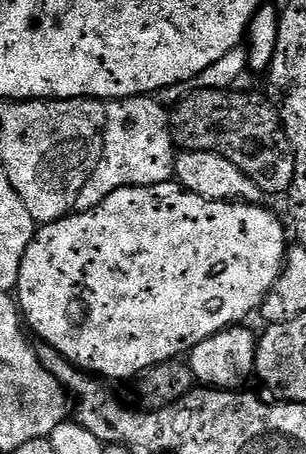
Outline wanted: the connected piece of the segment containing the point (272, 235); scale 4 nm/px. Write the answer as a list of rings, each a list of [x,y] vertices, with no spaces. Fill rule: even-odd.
[[[174,181],[161,183],[155,187],[125,187],[112,193],[103,203],[96,205],[90,211],[78,211],[65,215],[63,219],[39,226],[35,230],[34,239],[28,245],[24,253],[24,261],[20,265],[16,302],[29,330],[35,336],[38,334],[45,346],[56,348],[71,363],[103,380],[130,378],[133,380],[142,372],[149,371],[151,367],[166,365],[177,360],[181,356],[178,355],[181,351],[189,352],[197,343],[220,333],[224,328],[249,320],[246,318],[253,311],[255,314],[261,308],[266,294],[274,289],[275,281],[282,276],[287,250],[286,231],[282,228],[281,221],[266,208],[266,205],[241,201],[221,203],[215,199],[205,199]]]

